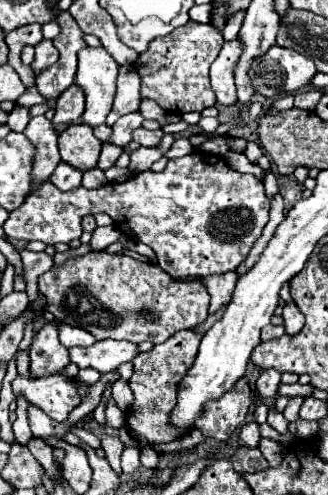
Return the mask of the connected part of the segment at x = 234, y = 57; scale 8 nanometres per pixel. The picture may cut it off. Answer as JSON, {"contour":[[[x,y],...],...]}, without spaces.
{"contour":[[[239,40],[225,42],[217,60],[211,66],[211,88],[217,96],[217,104],[233,106],[237,102],[235,94],[235,80],[233,80],[233,66],[239,60],[243,44]]]}

